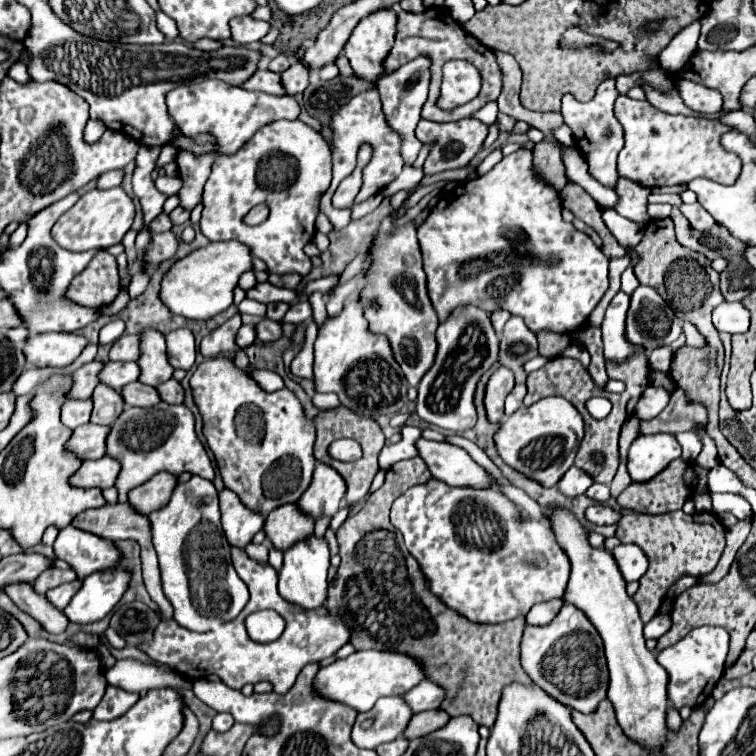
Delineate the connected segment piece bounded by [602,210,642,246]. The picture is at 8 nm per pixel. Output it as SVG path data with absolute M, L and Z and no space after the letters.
M606 210L602 214L608 230L616 236L616 240L620 244L626 244L626 246L634 246L642 240L642 228L636 224L636 222L630 222L626 218L620 218L616 212L612 210Z

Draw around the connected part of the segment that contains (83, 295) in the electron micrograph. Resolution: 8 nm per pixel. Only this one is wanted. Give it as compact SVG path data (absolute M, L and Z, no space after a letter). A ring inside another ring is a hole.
M100 250L86 266L86 270L72 280L70 288L66 290L66 298L74 304L98 310L110 304L118 292L120 284L116 258L106 250Z

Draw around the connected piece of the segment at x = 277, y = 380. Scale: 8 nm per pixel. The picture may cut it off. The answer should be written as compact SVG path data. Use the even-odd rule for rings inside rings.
M256 370L254 378L266 392L276 392L276 390L284 388L284 380L272 370Z

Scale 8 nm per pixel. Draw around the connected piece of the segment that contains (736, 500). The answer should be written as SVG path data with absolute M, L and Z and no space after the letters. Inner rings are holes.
M712 494L712 502L714 502L714 512L718 512L718 514L730 512L738 520L752 518L752 508L750 508L750 504L746 502L744 496L736 496L736 494Z

